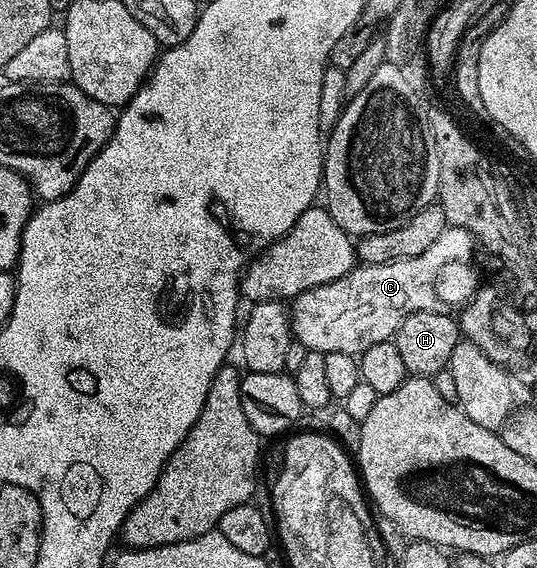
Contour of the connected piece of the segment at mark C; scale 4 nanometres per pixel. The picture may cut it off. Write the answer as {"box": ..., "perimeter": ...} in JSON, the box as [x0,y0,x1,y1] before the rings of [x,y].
{"box":[290,225,481,356],"perimeter":[[[449,225],[430,245],[430,249],[406,261],[390,261],[386,265],[365,263],[352,268],[346,277],[318,285],[291,300],[290,318],[295,342],[310,351],[350,353],[360,356],[370,345],[387,343],[410,313],[442,313],[447,315],[463,308],[481,286],[476,272],[478,244],[466,229]]]}

